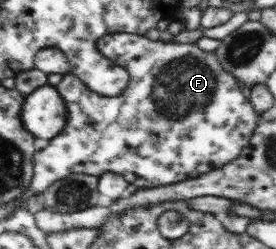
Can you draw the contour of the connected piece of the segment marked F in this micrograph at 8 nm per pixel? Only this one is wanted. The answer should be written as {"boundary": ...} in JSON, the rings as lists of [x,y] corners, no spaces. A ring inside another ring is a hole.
{"boundary":[[[132,33],[105,34],[97,42],[97,47],[98,51],[105,57],[127,70],[127,73],[130,74],[127,87],[115,97],[99,96],[98,93],[95,93],[92,89],[87,88],[85,84],[81,83],[80,79],[71,71],[63,76],[61,83],[57,85],[57,89],[59,89],[59,93],[61,93],[63,103],[66,104],[66,125],[60,134],[57,134],[54,138],[50,138],[47,147],[33,154],[33,179],[30,182],[29,189],[26,190],[20,198],[17,198],[16,201],[23,203],[23,201],[29,199],[31,195],[43,193],[54,181],[67,177],[73,172],[89,173],[94,176],[100,176],[101,173],[105,172],[115,172],[121,174],[125,180],[135,185],[137,189],[160,188],[161,186],[176,184],[189,178],[205,175],[214,169],[223,167],[223,165],[228,164],[229,161],[233,161],[236,157],[240,156],[240,153],[252,136],[253,129],[256,128],[256,121],[259,115],[249,101],[246,88],[238,82],[238,79],[232,73],[229,73],[228,70],[222,66],[222,63],[217,59],[215,51],[202,50],[195,42],[177,42],[175,36],[169,41],[162,41],[161,39],[152,41],[146,36]]]}

